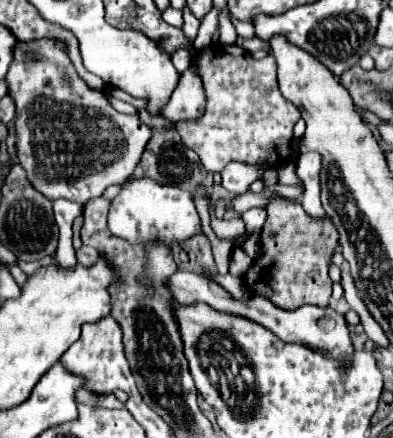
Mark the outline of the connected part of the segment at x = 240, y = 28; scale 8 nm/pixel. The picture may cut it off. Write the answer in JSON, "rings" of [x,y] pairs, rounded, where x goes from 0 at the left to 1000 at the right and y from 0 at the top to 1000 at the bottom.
{"rings":[[[585,37],[585,43],[598,59],[603,80],[621,87],[639,87],[649,82],[646,62],[639,53],[626,53],[618,48],[606,48]]]}

